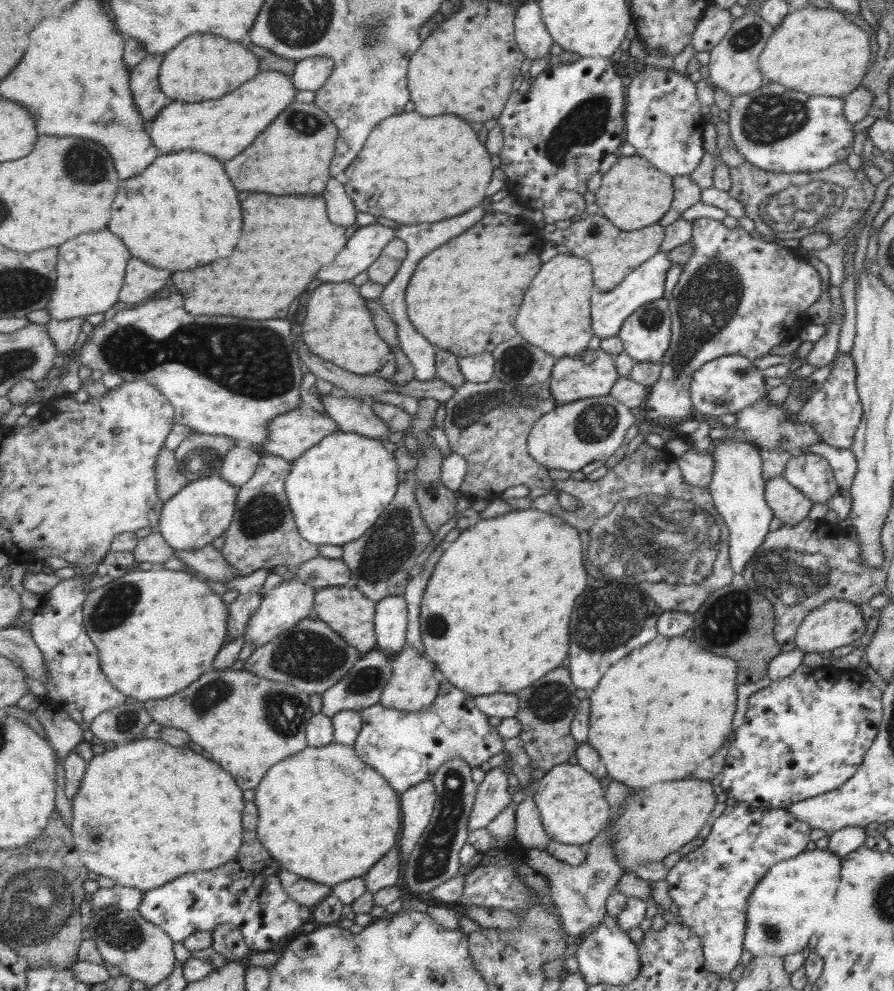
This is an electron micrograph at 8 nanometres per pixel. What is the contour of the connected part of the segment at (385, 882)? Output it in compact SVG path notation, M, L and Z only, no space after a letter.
M392 850L388 852L380 862L376 862L374 866L367 873L364 874L363 879L367 892L372 894L378 890L395 886L400 878L400 852Z

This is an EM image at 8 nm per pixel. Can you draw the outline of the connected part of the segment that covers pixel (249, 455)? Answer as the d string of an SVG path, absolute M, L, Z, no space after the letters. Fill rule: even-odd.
M241 444L236 445L226 454L218 475L232 486L239 488L252 478L262 455L256 448Z

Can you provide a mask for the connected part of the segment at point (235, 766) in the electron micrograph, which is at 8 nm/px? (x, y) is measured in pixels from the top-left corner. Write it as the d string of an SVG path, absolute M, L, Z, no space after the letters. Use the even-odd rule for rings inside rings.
M216 669L204 673L186 689L166 698L142 701L142 706L162 727L186 731L190 740L210 752L212 760L236 778L242 790L250 790L260 784L270 766L309 746L306 725L313 716L309 696L290 684L257 678L243 669ZM288 704L294 712L290 720L286 718Z

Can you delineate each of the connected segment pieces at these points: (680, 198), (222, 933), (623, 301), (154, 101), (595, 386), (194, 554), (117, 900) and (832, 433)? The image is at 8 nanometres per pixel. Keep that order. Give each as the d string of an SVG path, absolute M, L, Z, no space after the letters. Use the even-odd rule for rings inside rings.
M689 175L672 178L674 199L668 213L664 214L664 217L658 222L662 226L676 222L686 210L701 201L702 189L692 181Z
M220 924L212 931L212 950L222 954L227 961L240 961L244 956L252 954L253 951L245 943L240 930L232 924Z
M660 250L638 266L612 290L608 292L594 290L590 298L592 333L601 339L616 336L620 332L624 320L637 308L647 302L661 299L664 296L664 288L666 288L667 274L672 266L673 262L670 261L668 252Z
M147 53L130 72L130 89L134 95L136 109L144 122L156 116L164 106L173 100L168 98L160 89L158 76L162 64L162 55Z
M586 348L575 356L557 359L547 384L552 397L557 400L557 404L561 404L583 398L606 396L618 377L613 355L600 348Z
M211 544L198 550L178 550L174 555L186 563L194 573L203 578L209 578L214 582L228 582L236 580L240 573L236 567L232 567L226 558L222 557L222 551Z
M115 884L113 888L100 888L91 896L92 912L96 909L108 907L118 907L120 910L136 910L144 898L145 892L130 886L120 886Z
M837 353L835 356L834 365L830 368L830 375L827 377L822 388L814 390L806 403L802 405L800 411L794 414L794 422L806 422L810 424L816 434L820 434L822 441L830 446L836 448L850 449L852 443L854 443L854 434L857 430L857 426L860 424L863 418L862 403L860 403L860 396L856 390L856 365L854 365L854 359L850 353Z

